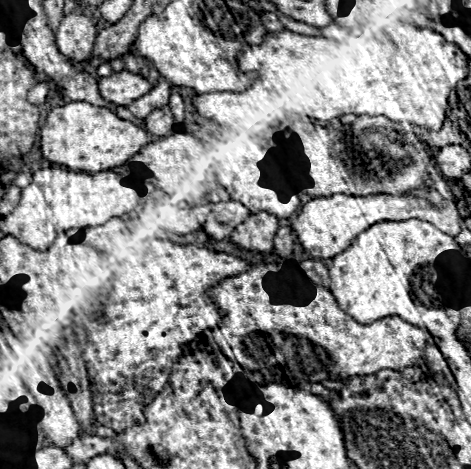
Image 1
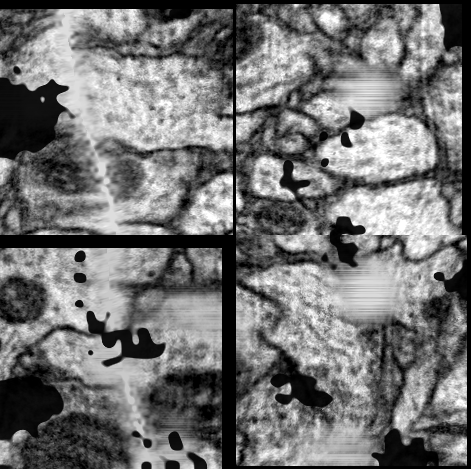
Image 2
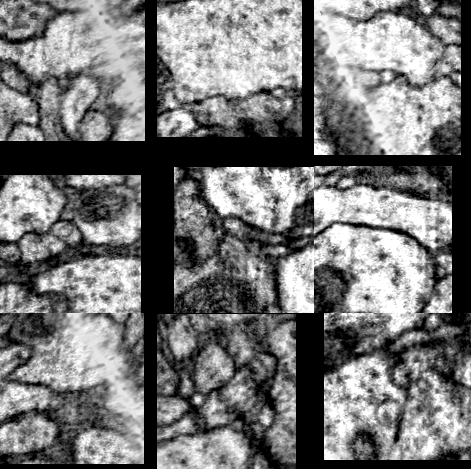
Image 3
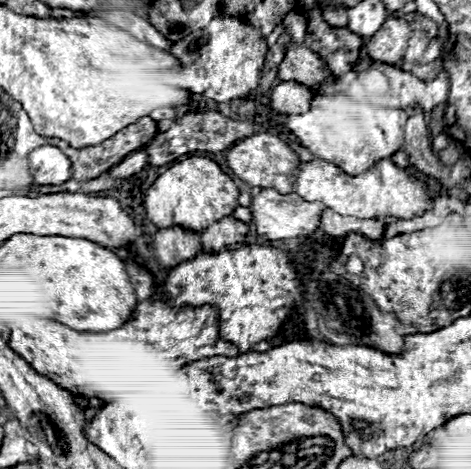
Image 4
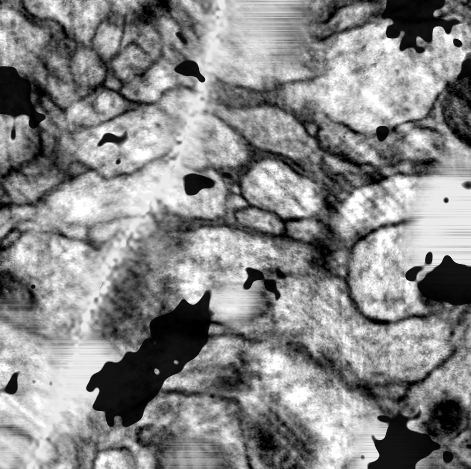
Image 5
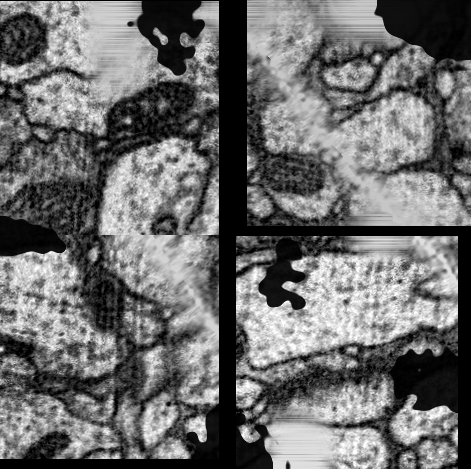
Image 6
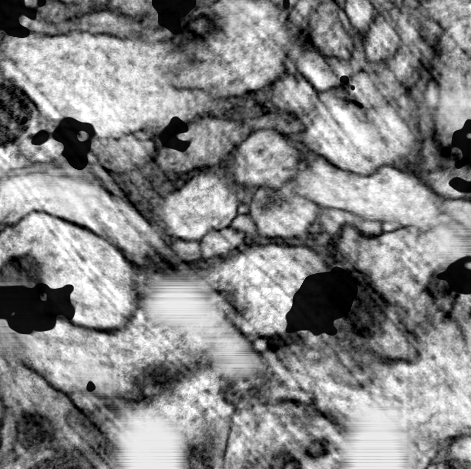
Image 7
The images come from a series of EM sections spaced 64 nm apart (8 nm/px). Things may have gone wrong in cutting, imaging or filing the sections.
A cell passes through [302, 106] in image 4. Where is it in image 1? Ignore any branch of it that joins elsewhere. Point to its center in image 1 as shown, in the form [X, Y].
[160, 122]

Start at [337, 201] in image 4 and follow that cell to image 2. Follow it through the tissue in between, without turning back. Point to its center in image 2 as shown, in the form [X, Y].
[407, 214]

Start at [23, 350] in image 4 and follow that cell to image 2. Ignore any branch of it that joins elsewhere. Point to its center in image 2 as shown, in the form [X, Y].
[200, 359]

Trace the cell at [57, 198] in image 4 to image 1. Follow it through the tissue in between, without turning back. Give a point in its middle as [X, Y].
[328, 225]

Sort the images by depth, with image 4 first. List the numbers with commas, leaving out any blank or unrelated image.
4, 5, 7, 3, 6, 1, 2

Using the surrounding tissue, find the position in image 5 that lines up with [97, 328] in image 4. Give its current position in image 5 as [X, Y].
[377, 316]

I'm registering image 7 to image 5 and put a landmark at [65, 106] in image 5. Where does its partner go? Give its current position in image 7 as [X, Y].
[405, 87]

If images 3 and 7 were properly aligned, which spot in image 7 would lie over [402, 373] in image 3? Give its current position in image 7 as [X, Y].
[233, 391]

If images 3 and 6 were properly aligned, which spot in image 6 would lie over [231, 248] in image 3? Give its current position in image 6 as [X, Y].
[45, 159]

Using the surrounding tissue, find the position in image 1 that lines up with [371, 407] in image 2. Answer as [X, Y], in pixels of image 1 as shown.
[95, 394]

